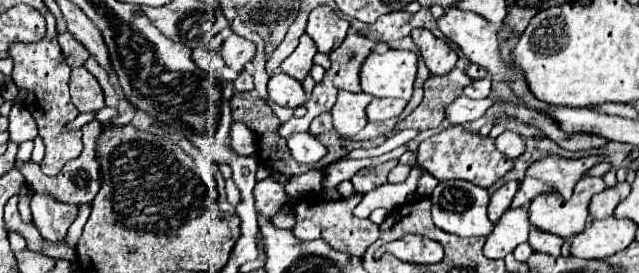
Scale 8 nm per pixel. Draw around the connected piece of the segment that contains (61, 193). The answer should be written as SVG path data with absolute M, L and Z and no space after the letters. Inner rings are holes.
M98 120L86 124L86 126L82 128L82 134L84 134L84 138L82 138L82 140L84 140L84 150L82 150L82 154L80 154L76 160L68 162L68 164L64 166L64 170L62 170L58 176L54 176L54 178L44 176L44 174L40 172L40 166L34 164L34 162L24 164L24 166L20 168L20 172L24 174L26 182L34 188L34 192L48 192L48 194L52 194L52 196L54 196L56 200L60 200L60 202L92 202L94 196L96 196L98 190L100 190L100 164L98 164L98 160L96 160L96 138L100 136L100 132L102 132L102 126L100 126Z

